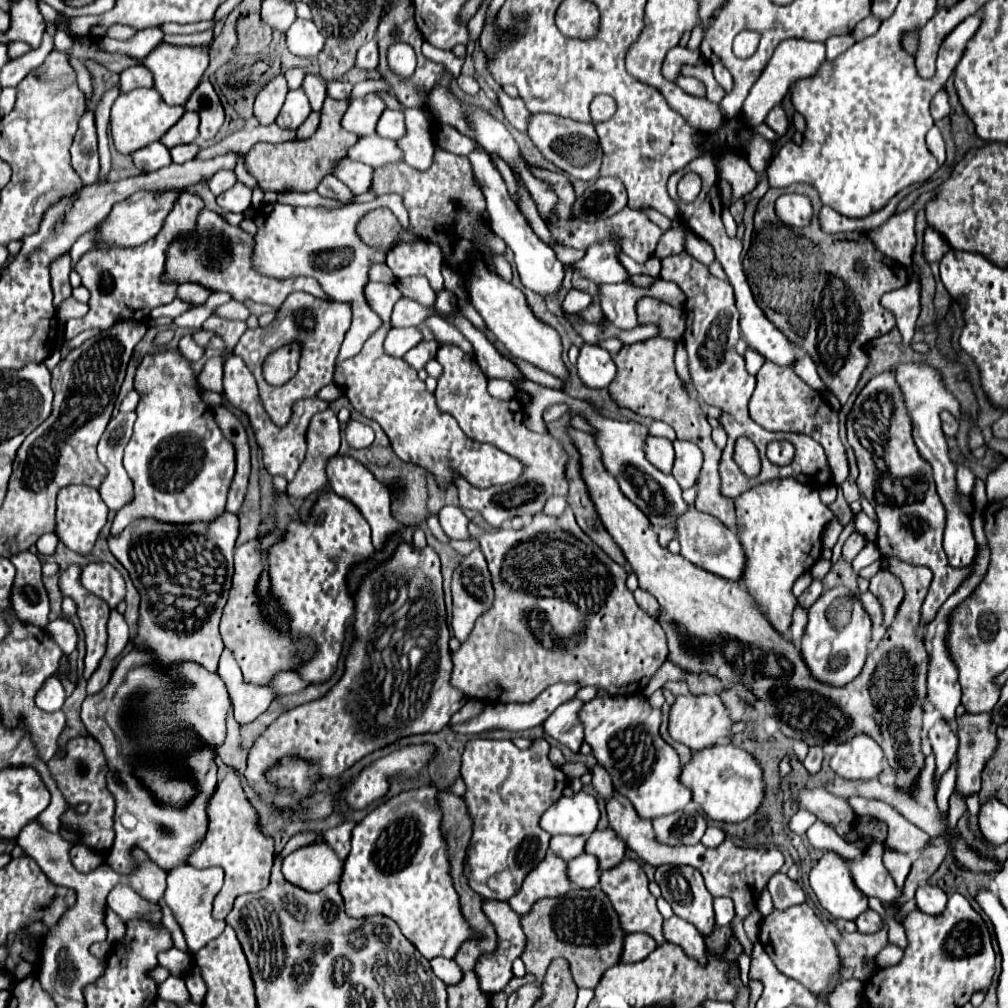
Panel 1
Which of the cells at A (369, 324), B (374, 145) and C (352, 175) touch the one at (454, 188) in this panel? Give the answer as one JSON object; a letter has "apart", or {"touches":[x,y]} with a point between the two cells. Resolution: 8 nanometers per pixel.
{"A":{"touches":[406,211]},"B":{"touches":[388,163]},"C":{"touches":[371,179]}}

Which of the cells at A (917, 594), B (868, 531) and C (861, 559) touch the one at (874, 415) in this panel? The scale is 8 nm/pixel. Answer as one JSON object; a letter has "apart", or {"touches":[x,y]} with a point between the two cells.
{"A":{"touches":[916,565]},"B":{"touches":[877,532]},"C":{"touches":[878,549]}}

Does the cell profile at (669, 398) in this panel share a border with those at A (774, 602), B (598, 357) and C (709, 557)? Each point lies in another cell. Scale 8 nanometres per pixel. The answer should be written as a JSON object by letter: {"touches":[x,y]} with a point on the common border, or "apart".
{"A":{"touches":[735,513]},"B":{"touches":[616,371]},"C":{"touches":[713,516]}}

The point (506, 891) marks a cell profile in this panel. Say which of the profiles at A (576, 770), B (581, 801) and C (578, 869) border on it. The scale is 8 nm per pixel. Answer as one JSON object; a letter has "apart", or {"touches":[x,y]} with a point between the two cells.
{"A":{"touches":[564,774]},"B":{"touches":[542,816]},"C":"apart"}

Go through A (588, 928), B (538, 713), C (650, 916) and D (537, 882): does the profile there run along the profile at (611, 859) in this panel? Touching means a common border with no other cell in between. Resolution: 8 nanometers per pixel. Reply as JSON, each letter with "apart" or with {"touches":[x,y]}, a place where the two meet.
{"A":"apart","B":"apart","C":{"touches":[614,866]},"D":"apart"}

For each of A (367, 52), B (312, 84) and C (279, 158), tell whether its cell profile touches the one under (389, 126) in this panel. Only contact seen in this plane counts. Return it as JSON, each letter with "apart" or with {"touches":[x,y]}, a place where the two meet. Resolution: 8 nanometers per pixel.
{"A":"apart","B":"apart","C":"apart"}

